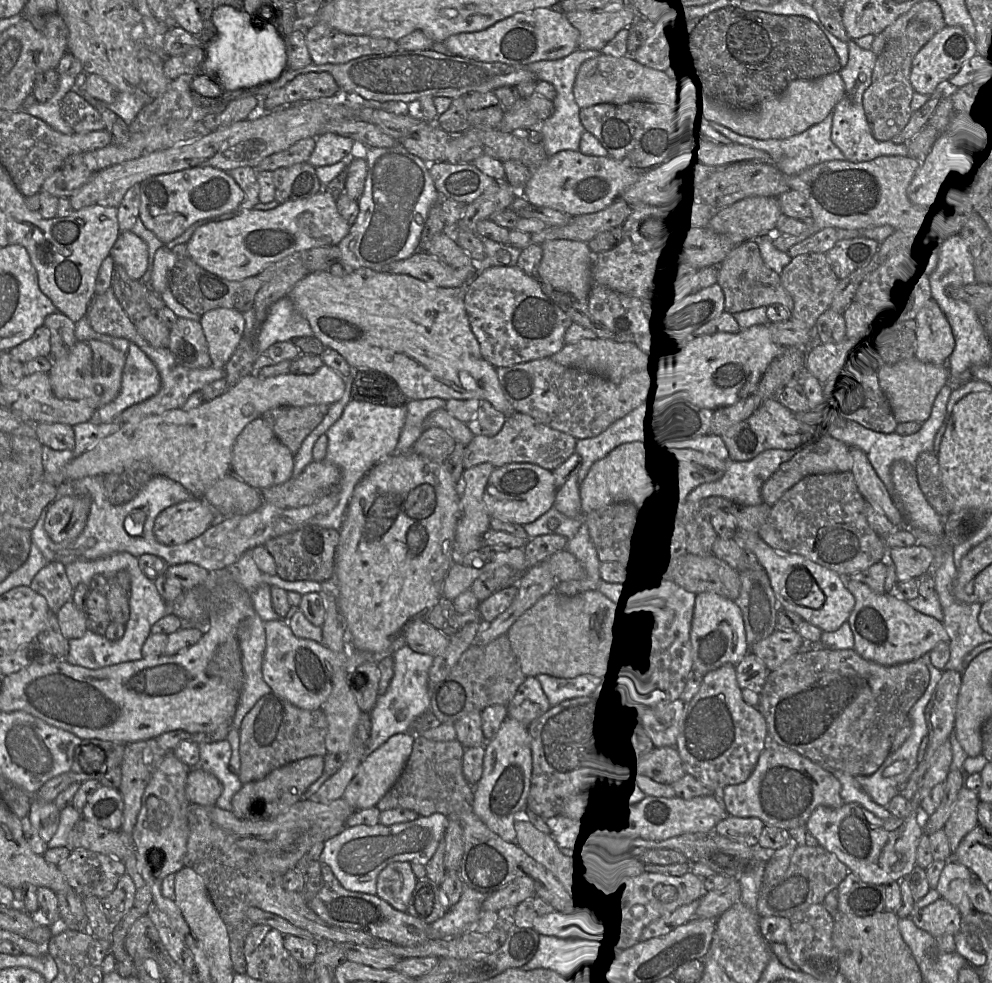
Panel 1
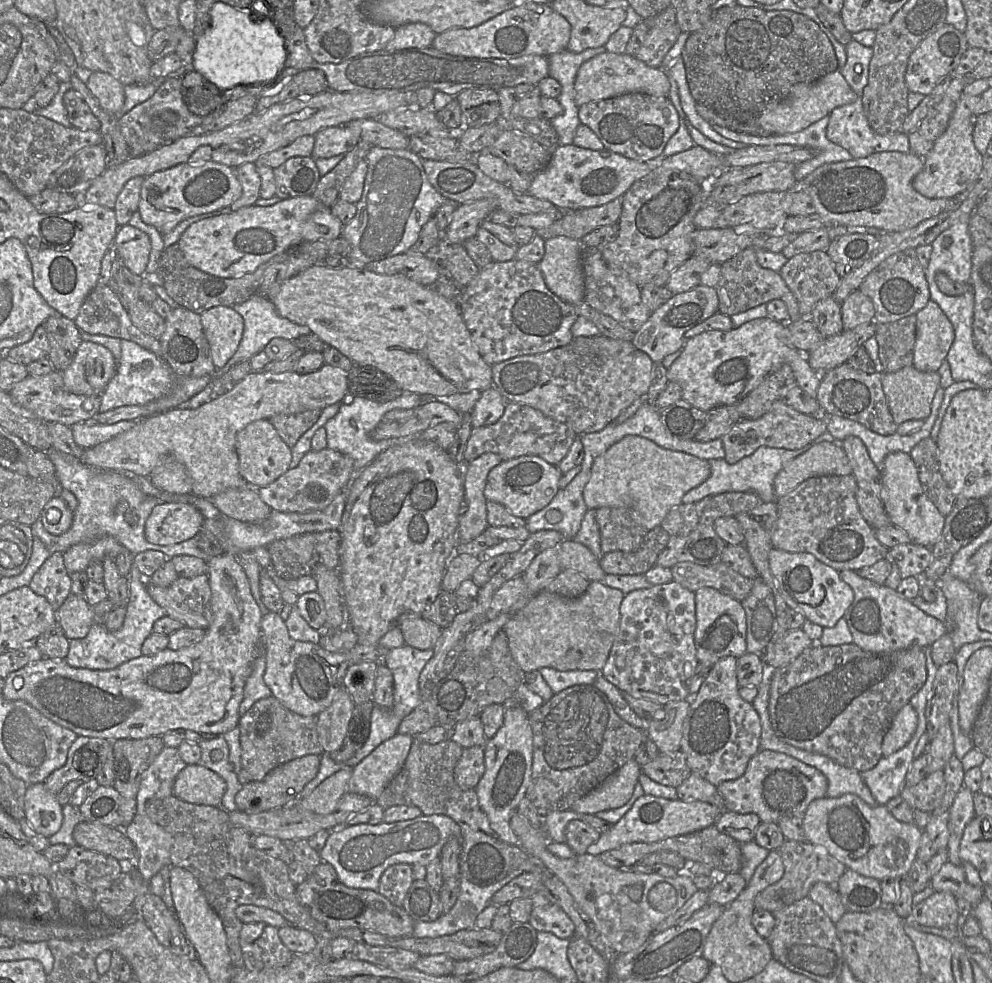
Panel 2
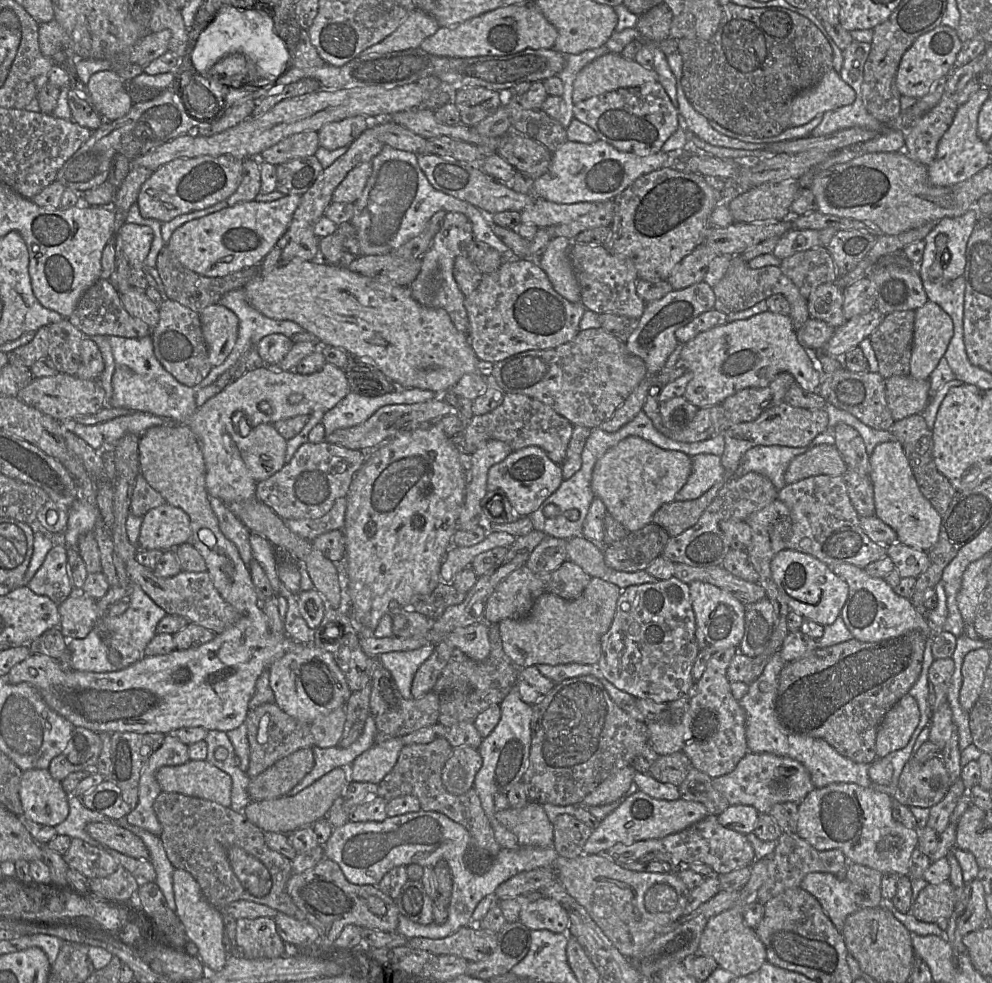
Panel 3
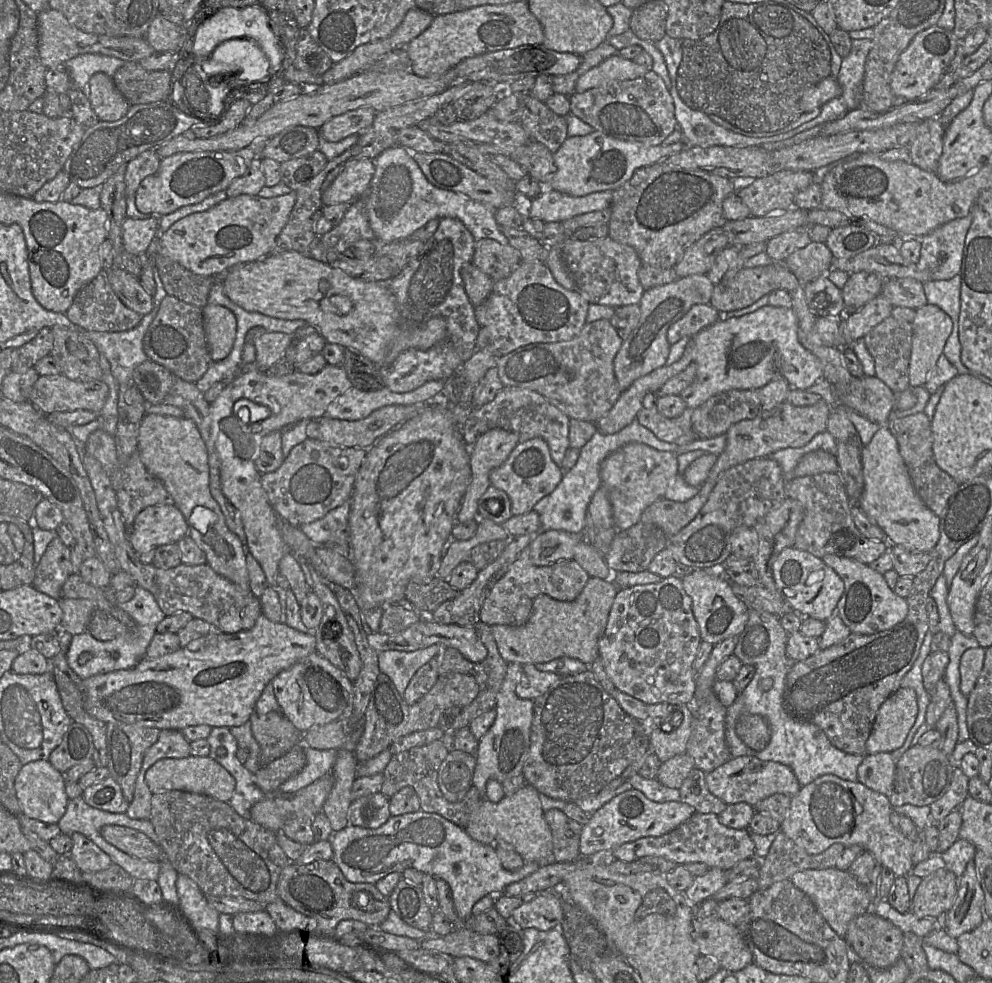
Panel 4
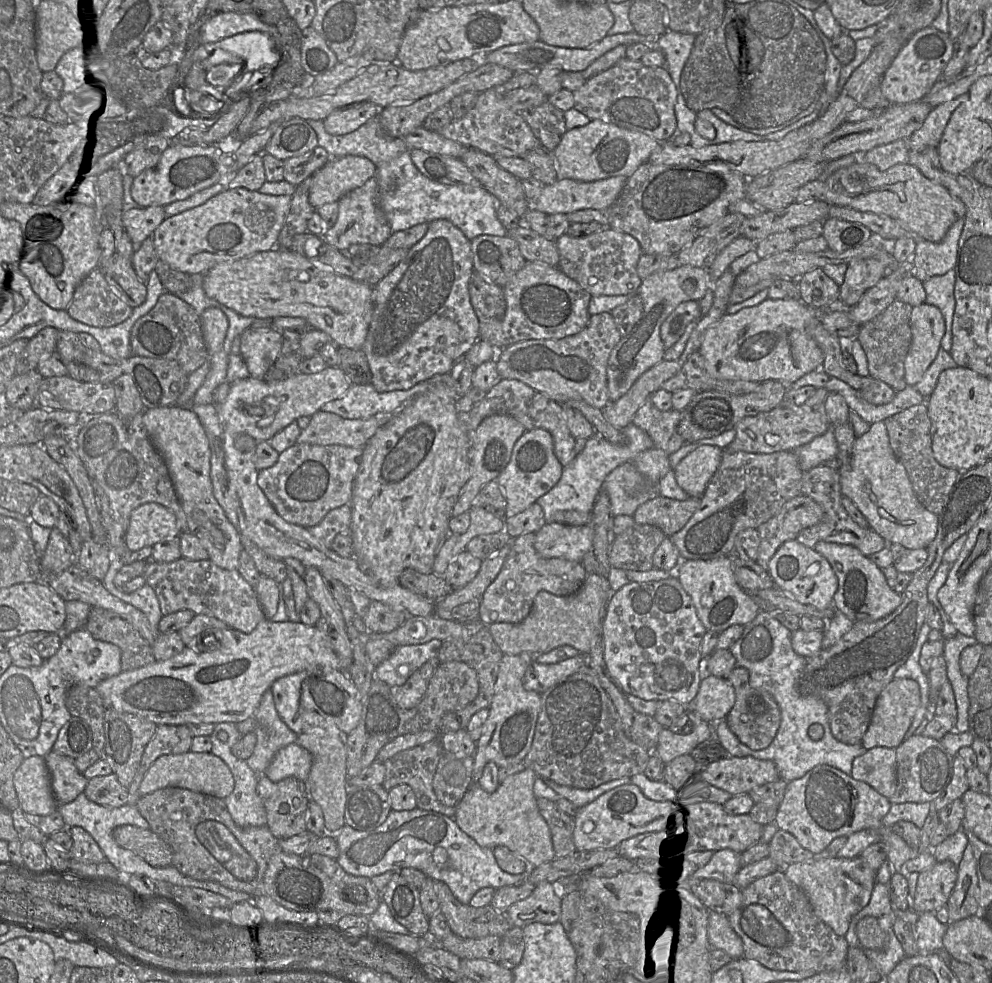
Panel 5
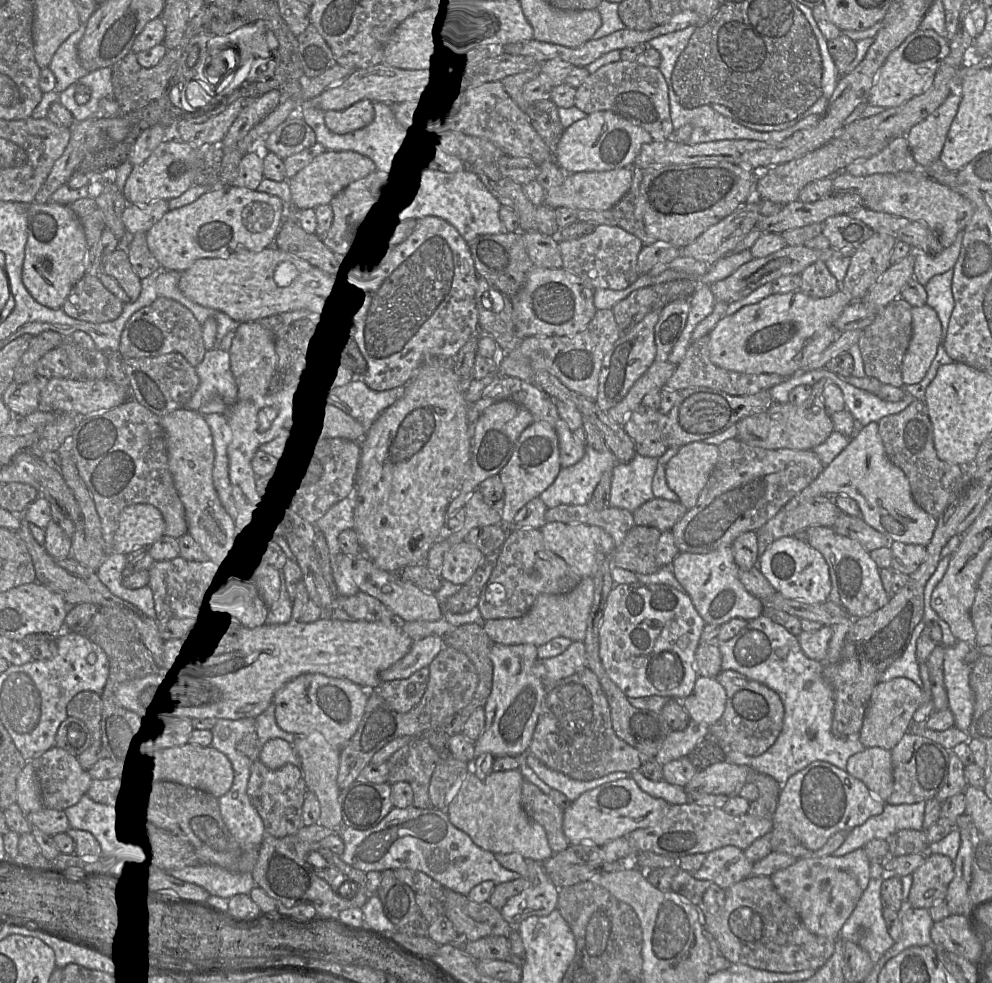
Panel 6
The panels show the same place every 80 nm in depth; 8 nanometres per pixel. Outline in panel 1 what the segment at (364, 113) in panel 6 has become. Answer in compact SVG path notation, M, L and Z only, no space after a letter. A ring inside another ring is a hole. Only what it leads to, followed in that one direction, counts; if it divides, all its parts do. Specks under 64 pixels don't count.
M323 133L316 137L316 145L308 163L313 167L329 166L358 155L357 143L335 133Z

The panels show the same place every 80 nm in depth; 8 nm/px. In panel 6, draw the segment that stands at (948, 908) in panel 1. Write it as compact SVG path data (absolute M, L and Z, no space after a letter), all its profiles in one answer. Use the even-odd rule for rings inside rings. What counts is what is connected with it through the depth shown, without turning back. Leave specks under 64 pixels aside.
M926 854L925 862L912 873L913 882L907 905L930 909L944 901L954 874L954 862L949 857Z

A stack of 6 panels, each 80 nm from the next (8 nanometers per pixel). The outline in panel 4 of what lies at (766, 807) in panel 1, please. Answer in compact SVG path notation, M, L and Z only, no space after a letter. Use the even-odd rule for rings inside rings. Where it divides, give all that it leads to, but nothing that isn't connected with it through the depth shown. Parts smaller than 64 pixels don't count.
M753 756L731 758L707 773L705 781L708 790L727 805L745 802L753 807L772 794L782 793L792 797L801 788L790 767L774 761L760 760Z

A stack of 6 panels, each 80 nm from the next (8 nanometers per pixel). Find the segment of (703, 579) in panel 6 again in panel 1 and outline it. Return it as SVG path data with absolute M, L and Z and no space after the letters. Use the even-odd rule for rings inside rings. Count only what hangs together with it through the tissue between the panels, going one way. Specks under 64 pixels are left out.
M714 592L696 595L691 627L693 671L703 676L725 664L737 665L750 652L742 612L733 601Z

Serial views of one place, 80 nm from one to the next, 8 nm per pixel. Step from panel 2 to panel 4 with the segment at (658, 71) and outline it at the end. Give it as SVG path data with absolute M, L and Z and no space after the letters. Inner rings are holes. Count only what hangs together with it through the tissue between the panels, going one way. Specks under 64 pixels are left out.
M616 54L581 75L576 81L575 92L582 93L609 81L632 80L643 76L647 71L646 67Z

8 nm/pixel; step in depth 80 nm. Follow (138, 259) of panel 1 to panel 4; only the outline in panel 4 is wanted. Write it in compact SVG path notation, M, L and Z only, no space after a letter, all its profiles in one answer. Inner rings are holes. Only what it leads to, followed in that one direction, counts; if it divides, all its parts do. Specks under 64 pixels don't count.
M126 217L123 222L125 251L136 256L144 254L153 238L158 237L159 217L135 219Z

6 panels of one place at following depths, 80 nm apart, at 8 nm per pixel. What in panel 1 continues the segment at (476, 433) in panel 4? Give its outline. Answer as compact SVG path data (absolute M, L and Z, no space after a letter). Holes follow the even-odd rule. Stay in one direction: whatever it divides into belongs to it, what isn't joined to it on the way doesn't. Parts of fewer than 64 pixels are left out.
M514 411L506 417L503 427L496 435L474 435L465 446L463 465L464 469L468 469L490 463L496 468L512 462L527 462L553 471L575 452L576 441L572 435L544 425L525 413Z

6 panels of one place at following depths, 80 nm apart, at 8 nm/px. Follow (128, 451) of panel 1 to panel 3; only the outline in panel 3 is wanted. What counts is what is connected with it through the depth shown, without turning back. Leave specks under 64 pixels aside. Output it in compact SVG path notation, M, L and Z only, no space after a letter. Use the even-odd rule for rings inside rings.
M327 362L324 364L324 366L319 371L314 372L312 374L299 374L295 370L280 371L275 368L271 368L269 366L264 365L259 368L255 368L255 369L247 371L238 380L231 383L224 389L220 390L214 397L212 397L205 404L203 404L201 407L199 407L198 410L195 412L195 414L190 418L190 420L186 424L175 424L175 425L187 425L192 430L192 432L194 433L194 435L197 439L197 442L201 448L204 462L205 462L205 469L206 469L205 484L206 484L206 490L207 490L208 495L210 497L219 498L226 504L233 503L233 502L240 502L240 501L244 501L244 500L248 500L248 499L256 497L257 482L251 476L251 474L246 466L246 463L244 461L244 451L247 450L247 441L249 441L249 439L245 439L245 438L249 438L250 434L248 433L246 436L241 436L241 434L239 433L240 424L238 423L238 419L237 419L239 417L235 413L242 412L244 414L244 416L246 417L247 425L249 425L251 428L254 428L254 427L258 426L259 424L274 424L275 422L277 422L279 420L295 417L298 415L309 415L310 416L312 413L314 413L316 411L326 412L326 411L332 409L333 407L335 407L349 392L350 392L350 388L349 388L349 384L346 379L344 370L336 367L333 364L327 363Z

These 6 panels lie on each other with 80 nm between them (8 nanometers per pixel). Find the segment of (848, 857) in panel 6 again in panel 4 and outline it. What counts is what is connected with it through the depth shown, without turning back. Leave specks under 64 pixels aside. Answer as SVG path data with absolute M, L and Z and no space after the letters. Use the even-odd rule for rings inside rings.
M836 867L807 869L793 874L789 880L811 899L830 927L844 939L851 920L871 910L871 900L866 890L848 870L842 871Z

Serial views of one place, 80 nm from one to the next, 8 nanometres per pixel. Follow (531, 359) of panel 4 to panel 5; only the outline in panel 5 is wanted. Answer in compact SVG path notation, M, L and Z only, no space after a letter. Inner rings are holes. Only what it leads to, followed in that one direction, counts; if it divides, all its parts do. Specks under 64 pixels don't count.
M610 312L590 316L587 325L577 334L562 339L533 339L510 345L497 353L495 362L500 379L519 380L559 404L569 400L583 400L603 410L609 403L607 389L607 363L622 336Z

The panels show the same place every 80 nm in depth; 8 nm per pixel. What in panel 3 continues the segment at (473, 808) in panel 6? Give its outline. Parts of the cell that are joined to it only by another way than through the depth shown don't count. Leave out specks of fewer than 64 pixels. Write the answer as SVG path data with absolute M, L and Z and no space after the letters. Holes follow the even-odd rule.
M530 801L523 808L507 808L495 813L496 819L513 832L519 846L550 847L553 845L553 825L539 803Z

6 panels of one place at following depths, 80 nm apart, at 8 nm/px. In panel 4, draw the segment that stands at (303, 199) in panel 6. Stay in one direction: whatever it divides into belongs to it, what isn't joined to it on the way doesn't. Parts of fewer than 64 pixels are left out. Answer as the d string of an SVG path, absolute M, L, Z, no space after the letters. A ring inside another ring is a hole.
M371 159L348 161L331 185L323 192L323 205L352 203L361 199L367 191L374 173L374 161Z

